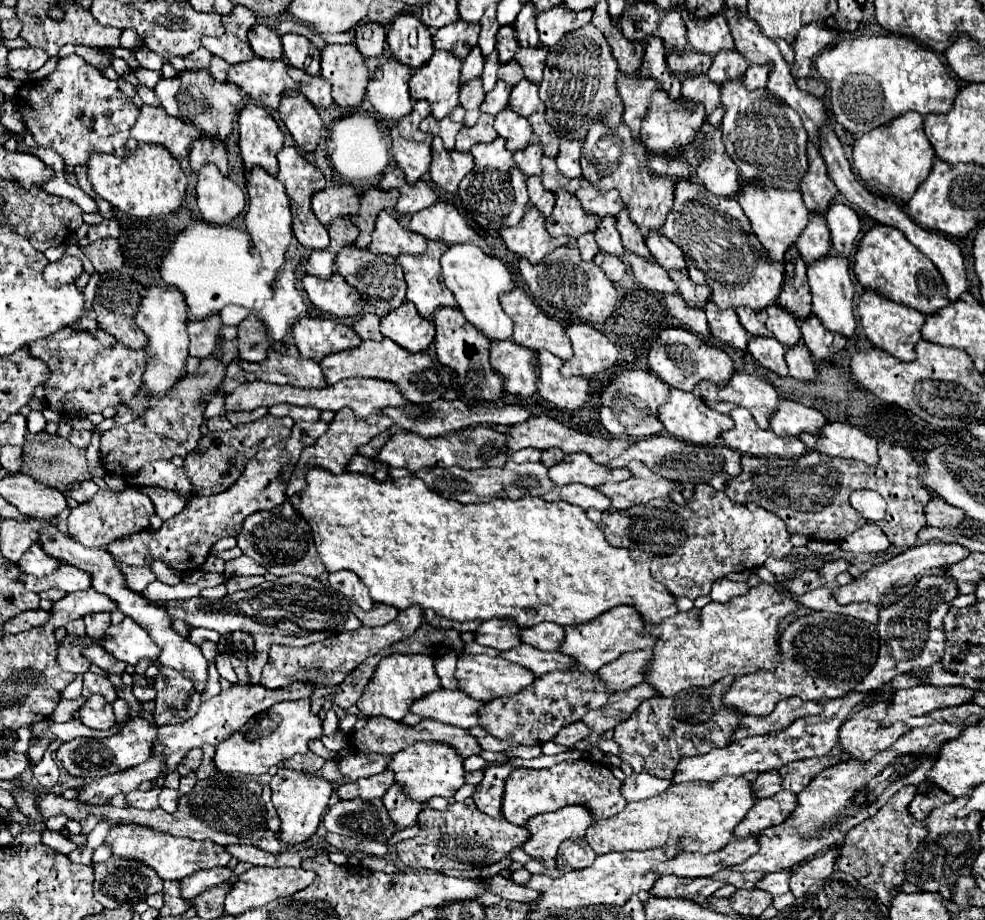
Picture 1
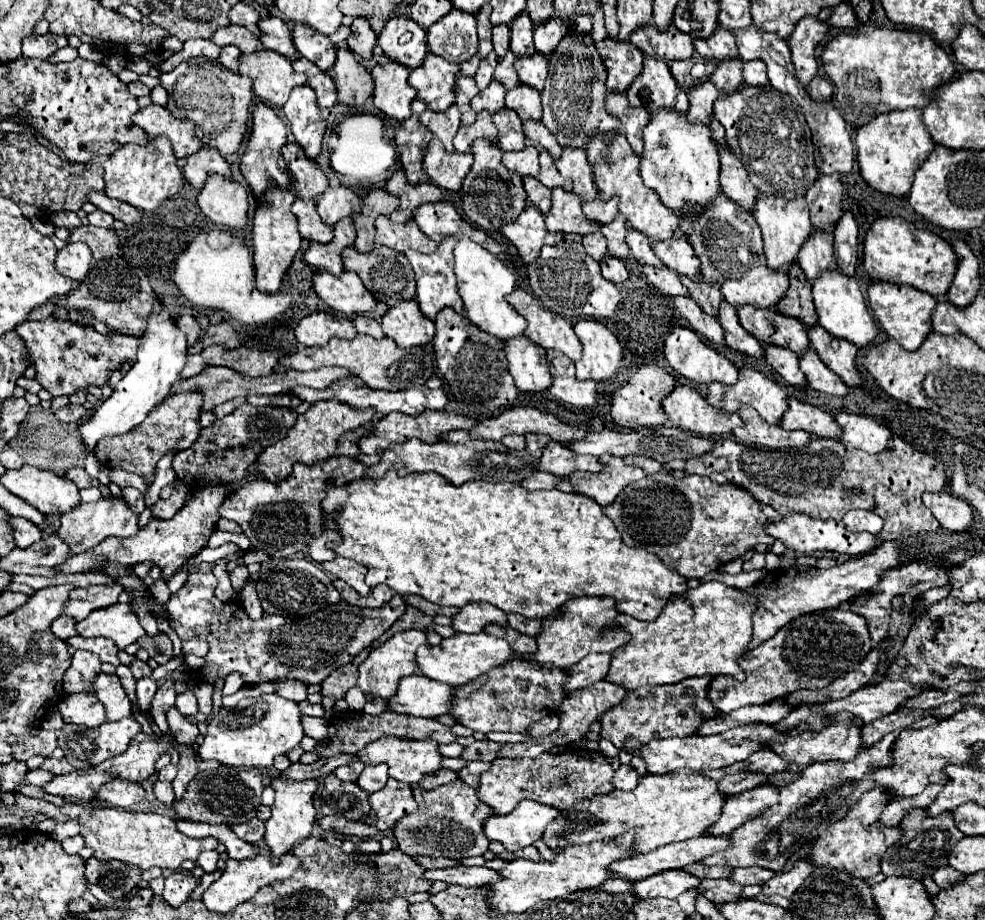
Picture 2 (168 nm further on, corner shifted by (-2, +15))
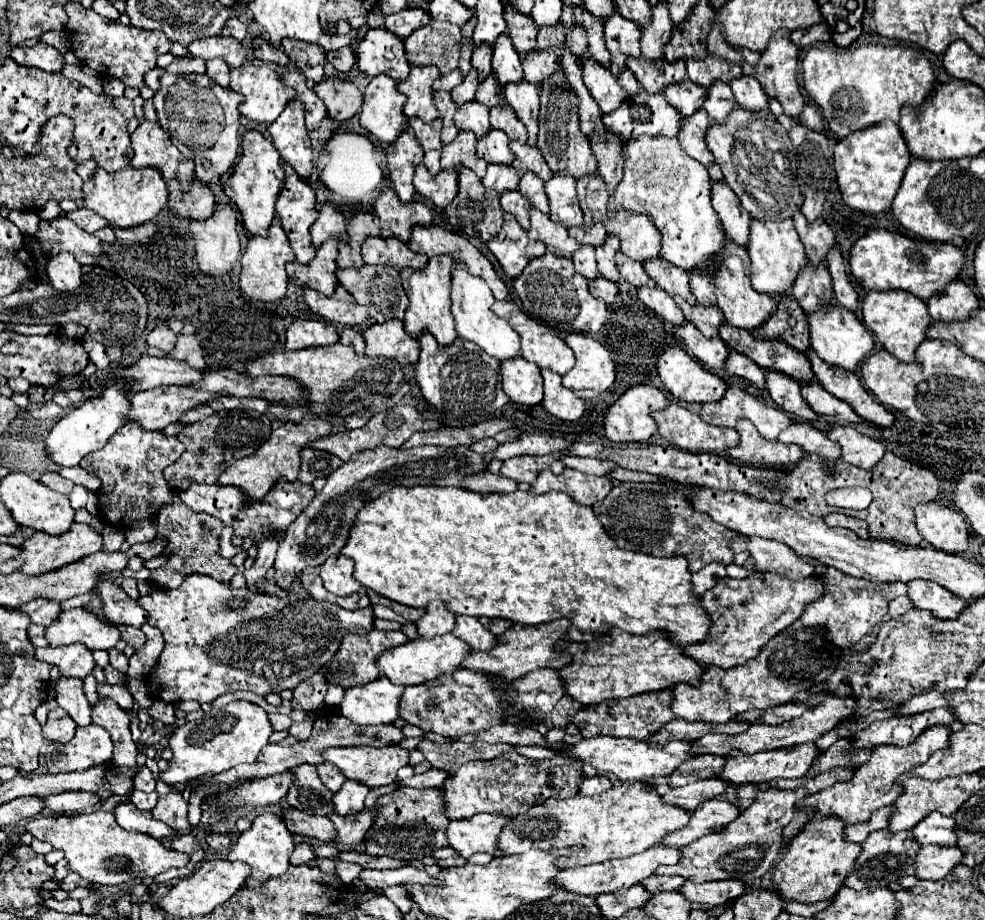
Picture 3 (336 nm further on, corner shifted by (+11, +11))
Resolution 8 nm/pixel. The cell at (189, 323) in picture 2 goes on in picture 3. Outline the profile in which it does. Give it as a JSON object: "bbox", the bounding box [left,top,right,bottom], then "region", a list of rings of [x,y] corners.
{"bbox":[147,323,177,351],"region":[[[167,323],[157,325],[149,335],[147,335],[147,345],[151,347],[159,347],[165,351],[171,351],[177,343],[177,335],[167,327]]]}

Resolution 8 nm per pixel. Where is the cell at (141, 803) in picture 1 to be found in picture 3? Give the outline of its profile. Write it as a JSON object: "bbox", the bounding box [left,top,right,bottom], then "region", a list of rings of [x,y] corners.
{"bbox":[45,791,101,813],"region":[[[67,791],[53,797],[45,797],[47,813],[85,813],[95,809],[101,803],[101,797],[97,793],[83,793],[83,791]]]}

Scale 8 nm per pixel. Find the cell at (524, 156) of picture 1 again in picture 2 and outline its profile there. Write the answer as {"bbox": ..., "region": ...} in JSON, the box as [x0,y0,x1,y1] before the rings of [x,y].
{"bbox":[502,145,538,177],"region":[[[534,145],[524,147],[522,151],[512,151],[512,153],[504,153],[502,155],[502,165],[506,165],[506,169],[510,169],[512,173],[518,173],[520,177],[538,175],[538,149]]]}

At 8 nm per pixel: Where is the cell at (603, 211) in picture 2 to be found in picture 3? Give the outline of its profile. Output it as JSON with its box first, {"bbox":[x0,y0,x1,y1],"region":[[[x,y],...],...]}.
{"bbox":[569,223,607,245],"region":[[[601,223],[597,225],[579,225],[579,227],[569,227],[569,235],[575,237],[581,245],[601,245],[605,241],[607,231],[603,229]]]}

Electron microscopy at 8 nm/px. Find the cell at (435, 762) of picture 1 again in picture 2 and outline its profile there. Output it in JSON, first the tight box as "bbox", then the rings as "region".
{"bbox":[356,737,442,785],"region":[[[386,737],[386,739],[378,739],[370,745],[366,745],[366,749],[360,749],[356,753],[356,757],[366,763],[366,765],[378,765],[378,763],[386,763],[388,765],[388,775],[396,781],[408,783],[408,785],[416,785],[424,775],[432,775],[440,769],[440,761],[442,755],[438,753],[438,743],[436,741],[418,741],[418,739],[398,739],[398,737]]]}

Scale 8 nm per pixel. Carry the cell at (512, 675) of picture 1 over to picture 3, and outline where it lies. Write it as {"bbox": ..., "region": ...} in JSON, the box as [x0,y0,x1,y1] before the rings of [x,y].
{"bbox":[377,633,471,685],"region":[[[447,633],[445,637],[433,637],[433,639],[415,639],[409,641],[397,649],[389,649],[381,655],[381,659],[377,657],[377,667],[381,671],[381,675],[389,677],[393,683],[399,685],[419,685],[425,681],[433,681],[439,675],[447,675],[453,673],[455,669],[461,667],[461,663],[465,661],[465,657],[469,657],[471,647],[455,637],[453,633]]]}

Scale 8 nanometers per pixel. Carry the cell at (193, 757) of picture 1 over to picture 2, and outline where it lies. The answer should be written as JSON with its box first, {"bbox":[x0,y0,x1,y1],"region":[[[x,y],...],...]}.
{"bbox":[166,707,200,745],"region":[[[170,707],[166,711],[166,717],[168,717],[168,727],[174,733],[174,737],[178,739],[178,743],[180,745],[192,745],[200,733],[198,727],[194,723],[190,723],[188,717],[184,717],[176,707]]]}

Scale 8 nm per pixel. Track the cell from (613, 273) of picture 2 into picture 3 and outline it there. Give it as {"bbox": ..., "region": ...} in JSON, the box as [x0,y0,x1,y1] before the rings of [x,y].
{"bbox":[589,277,617,303],"region":[[[597,277],[593,281],[589,281],[589,291],[593,297],[599,297],[603,299],[605,303],[613,303],[615,301],[615,295],[617,295],[617,285],[605,277]]]}

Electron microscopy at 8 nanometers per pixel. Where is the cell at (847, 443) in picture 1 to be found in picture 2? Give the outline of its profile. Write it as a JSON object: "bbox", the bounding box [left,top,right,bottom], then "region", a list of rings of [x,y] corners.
{"bbox":[836,413,892,453],"region":[[[838,413],[836,423],[842,427],[842,443],[866,453],[882,453],[892,437],[892,431],[864,415]]]}

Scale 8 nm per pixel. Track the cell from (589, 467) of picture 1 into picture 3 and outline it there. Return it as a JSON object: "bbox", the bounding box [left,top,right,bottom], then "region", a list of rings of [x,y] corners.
{"bbox":[501,455,565,483],"region":[[[519,455],[519,457],[513,457],[513,459],[507,459],[503,461],[503,467],[501,467],[501,475],[505,477],[511,477],[519,483],[533,483],[537,479],[537,475],[541,471],[553,471],[555,475],[563,473],[565,471],[565,465],[559,461],[559,459],[553,459],[553,457],[537,457],[537,455]]]}

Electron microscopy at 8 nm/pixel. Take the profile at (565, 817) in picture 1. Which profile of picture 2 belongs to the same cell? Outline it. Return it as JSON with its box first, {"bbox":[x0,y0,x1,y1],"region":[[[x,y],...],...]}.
{"bbox":[482,801,560,853],"region":[[[522,801],[514,809],[514,813],[488,817],[482,829],[488,841],[498,841],[504,845],[506,851],[514,853],[542,839],[546,825],[554,821],[558,815],[560,811],[554,807],[536,801]]]}

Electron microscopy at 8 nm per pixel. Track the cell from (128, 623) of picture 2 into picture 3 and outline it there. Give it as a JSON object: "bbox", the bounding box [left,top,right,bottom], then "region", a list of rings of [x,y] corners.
{"bbox":[47,607,121,649],"region":[[[85,607],[63,611],[59,621],[47,627],[49,645],[71,645],[83,643],[89,649],[111,649],[119,643],[121,633],[117,625],[99,619]]]}

